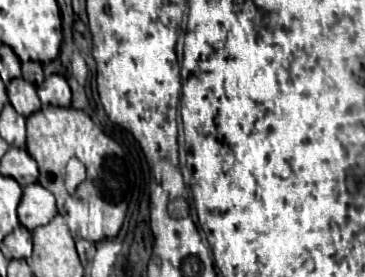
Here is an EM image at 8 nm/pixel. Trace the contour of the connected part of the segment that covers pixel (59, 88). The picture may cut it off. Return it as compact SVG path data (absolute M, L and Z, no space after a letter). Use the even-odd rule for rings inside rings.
M52 74L44 80L42 86L38 86L38 96L44 104L52 104L52 106L70 106L70 86L66 82L64 76L60 74Z

